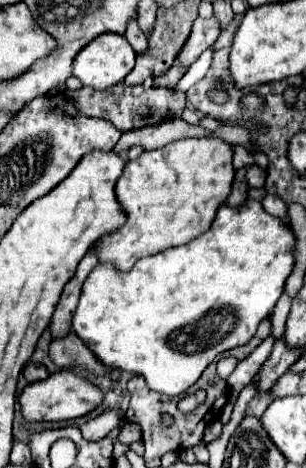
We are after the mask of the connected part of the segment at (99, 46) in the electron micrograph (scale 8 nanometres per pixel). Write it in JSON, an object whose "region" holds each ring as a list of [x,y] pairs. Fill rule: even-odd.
{"region":[[[105,33],[77,53],[71,75],[93,89],[107,89],[125,79],[135,65],[135,57],[123,35]]]}

